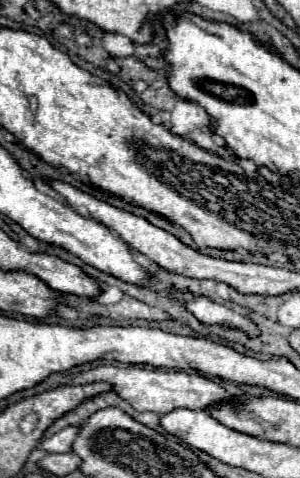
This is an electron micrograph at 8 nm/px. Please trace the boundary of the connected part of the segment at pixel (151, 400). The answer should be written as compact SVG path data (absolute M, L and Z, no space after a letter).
M99 366L93 370L87 370L71 380L71 384L89 384L89 382L109 382L113 384L113 390L127 400L135 410L145 412L157 412L167 414L175 408L189 408L189 410L203 410L211 404L217 404L221 400L233 400L235 396L217 386L215 382L207 380L205 376L199 376L197 372L181 372L181 370L159 370L159 368L141 368L141 366Z

